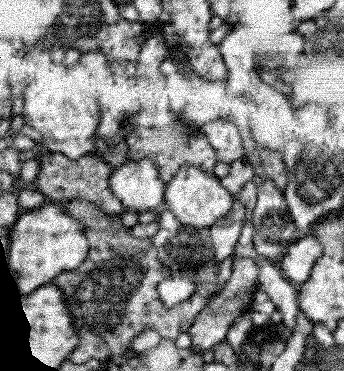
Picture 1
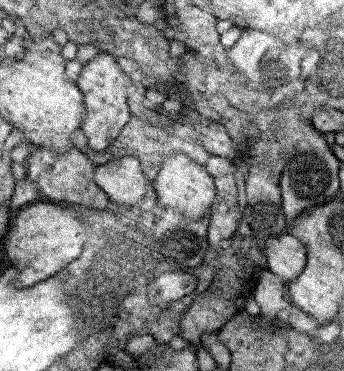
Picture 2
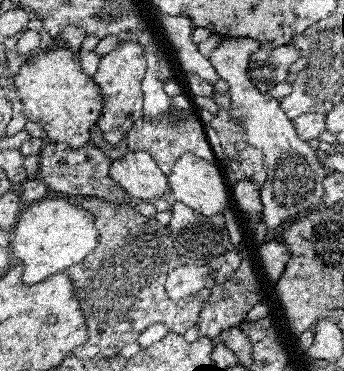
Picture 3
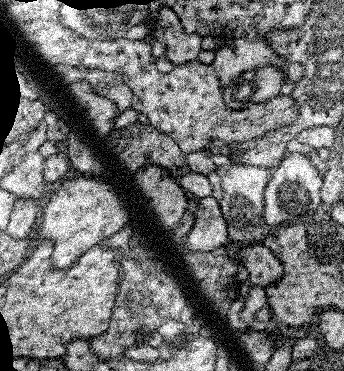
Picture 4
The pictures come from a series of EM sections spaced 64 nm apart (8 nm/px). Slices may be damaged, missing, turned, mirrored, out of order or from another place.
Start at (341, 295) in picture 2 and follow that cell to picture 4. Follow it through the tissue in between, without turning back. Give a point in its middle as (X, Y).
(310, 252)

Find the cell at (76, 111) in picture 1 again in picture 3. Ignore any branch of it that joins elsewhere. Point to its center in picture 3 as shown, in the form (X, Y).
(67, 104)

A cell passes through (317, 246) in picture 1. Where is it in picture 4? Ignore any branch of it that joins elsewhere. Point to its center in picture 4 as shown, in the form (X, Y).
(264, 268)

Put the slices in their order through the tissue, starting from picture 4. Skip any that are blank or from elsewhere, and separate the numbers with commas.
4, 2, 3, 1

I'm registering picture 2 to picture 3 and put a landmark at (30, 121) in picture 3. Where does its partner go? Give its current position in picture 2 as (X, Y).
(16, 127)

